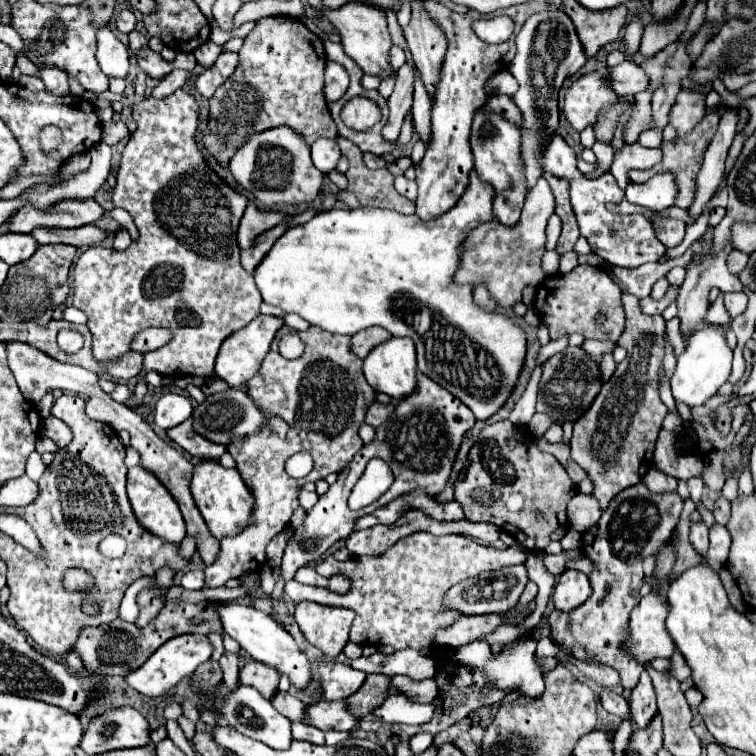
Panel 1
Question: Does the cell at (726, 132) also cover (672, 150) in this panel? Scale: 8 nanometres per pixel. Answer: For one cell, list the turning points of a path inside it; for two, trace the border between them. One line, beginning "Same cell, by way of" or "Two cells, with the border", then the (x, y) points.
Two cells, with the border (688, 210), (688, 206), (695, 202), (696, 180), (704, 161), (705, 151), (713, 140), (720, 123), (719, 109)

